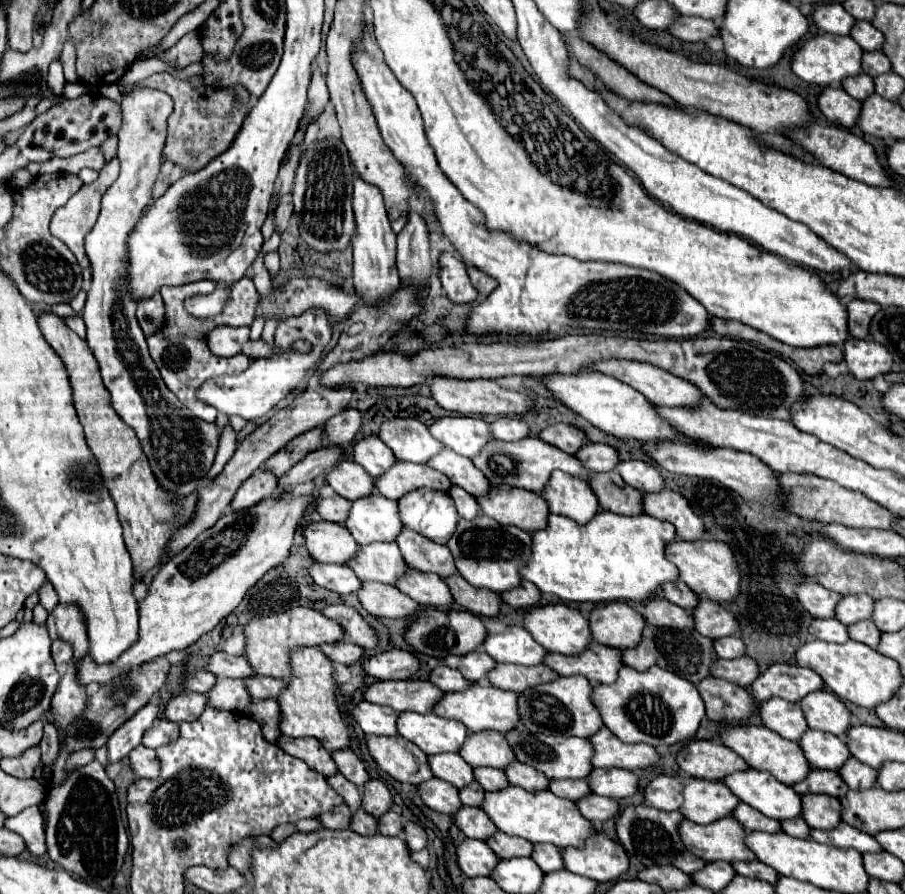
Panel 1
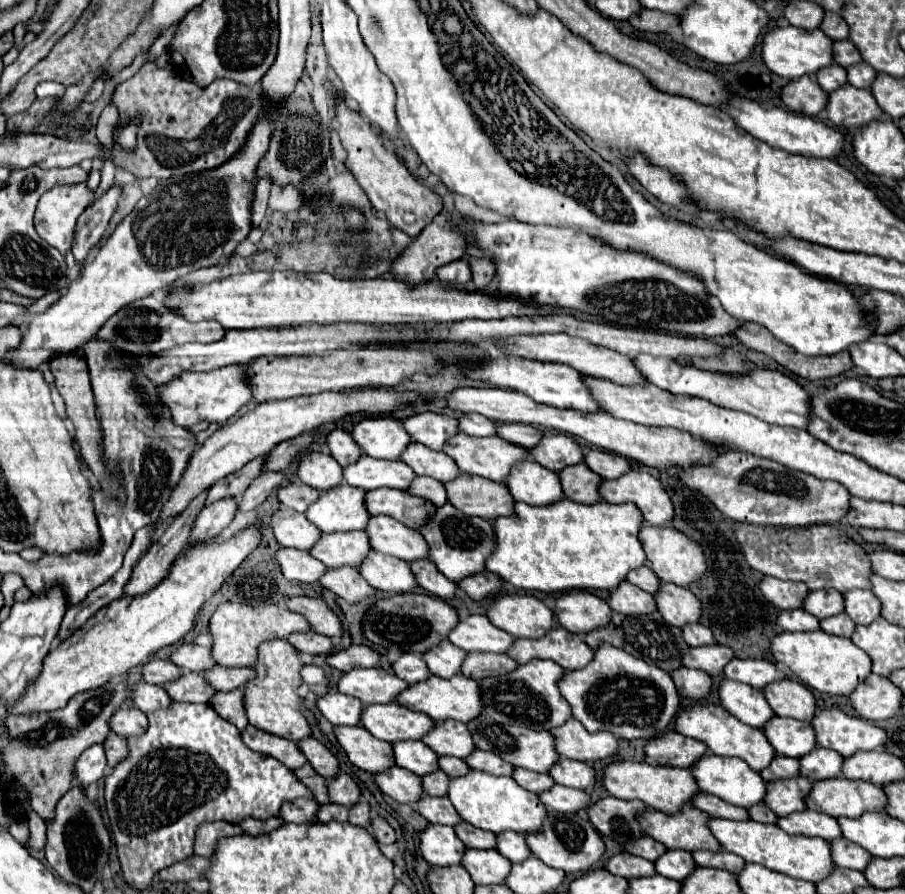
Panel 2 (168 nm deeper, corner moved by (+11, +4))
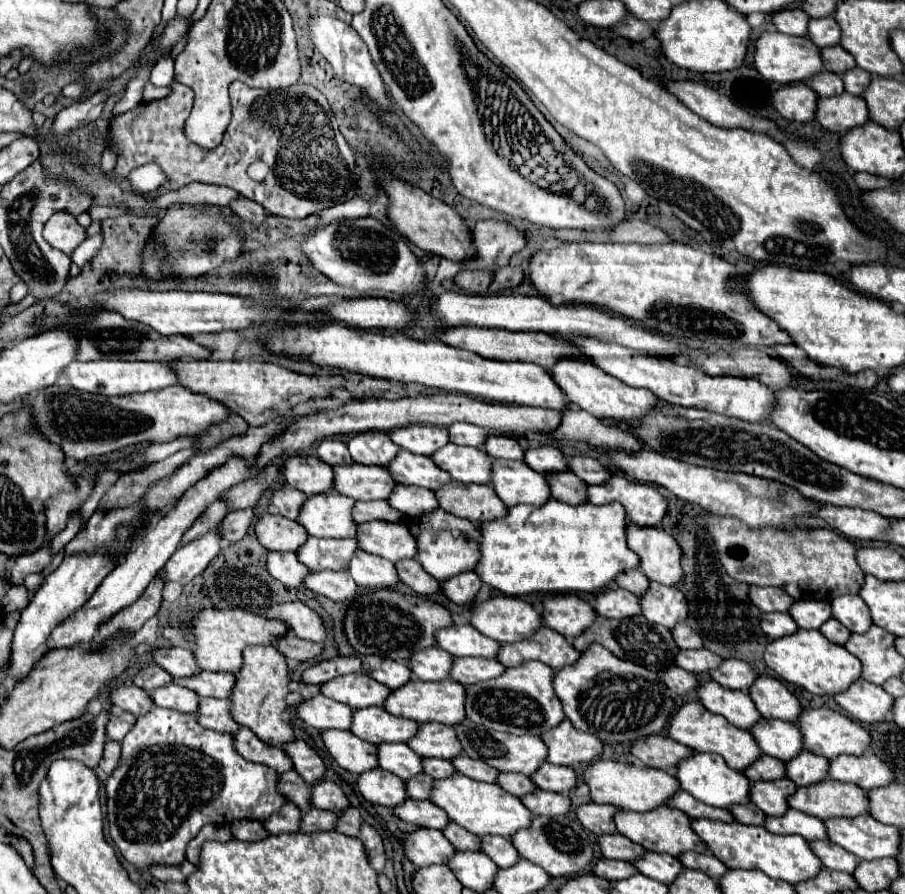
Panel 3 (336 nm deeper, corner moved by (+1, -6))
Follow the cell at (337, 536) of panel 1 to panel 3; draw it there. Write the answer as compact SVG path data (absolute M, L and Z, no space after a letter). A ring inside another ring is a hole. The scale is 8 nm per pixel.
M264 514L254 524L256 538L260 538L260 544L266 550L278 550L278 552L296 552L308 534L304 528L300 528L298 522L288 520L280 514Z

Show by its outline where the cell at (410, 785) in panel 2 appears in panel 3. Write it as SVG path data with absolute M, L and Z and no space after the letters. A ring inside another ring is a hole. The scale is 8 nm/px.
M372 768L360 774L356 778L356 784L358 792L372 804L394 808L408 798L404 782L400 782L398 776L392 776L392 772L384 772L382 768Z

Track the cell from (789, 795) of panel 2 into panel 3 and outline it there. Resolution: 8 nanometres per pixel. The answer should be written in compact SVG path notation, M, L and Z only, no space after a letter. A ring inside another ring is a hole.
M788 778L752 782L752 804L756 804L766 816L782 816L788 810L788 796L796 790L796 784Z

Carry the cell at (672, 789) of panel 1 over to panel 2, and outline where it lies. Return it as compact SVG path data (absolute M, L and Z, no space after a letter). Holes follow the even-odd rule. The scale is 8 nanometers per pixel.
M614 762L604 772L604 788L622 800L642 800L650 808L656 808L660 812L680 812L686 804L692 802L698 790L698 782L692 776L690 768L664 768L664 766L652 766L648 762Z

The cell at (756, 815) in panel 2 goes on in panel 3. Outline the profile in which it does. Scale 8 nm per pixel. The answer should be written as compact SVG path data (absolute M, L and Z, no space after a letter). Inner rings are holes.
M738 804L738 808L728 808L730 814L734 816L736 822L742 824L754 824L754 826L762 826L764 824L764 812L760 812L760 808L756 808L754 804Z

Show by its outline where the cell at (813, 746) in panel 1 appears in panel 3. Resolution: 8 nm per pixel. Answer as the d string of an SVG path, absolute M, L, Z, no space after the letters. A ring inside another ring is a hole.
M760 718L750 732L760 750L778 760L786 762L794 758L796 752L802 752L802 736L792 722Z

